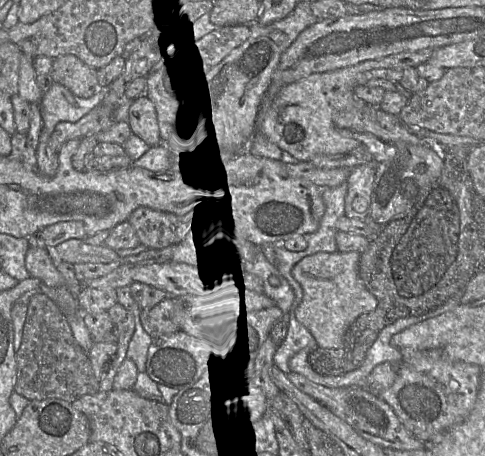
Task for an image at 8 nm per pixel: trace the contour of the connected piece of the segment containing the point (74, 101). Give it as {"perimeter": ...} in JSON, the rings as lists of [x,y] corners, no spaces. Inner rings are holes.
{"perimeter":[[[53,82],[51,87],[44,93],[40,101],[40,112],[43,120],[43,130],[51,135],[55,126],[62,121],[75,122],[89,113],[93,108],[102,103],[109,87],[99,86],[98,90],[90,97],[83,98],[72,93],[60,83]]]}

